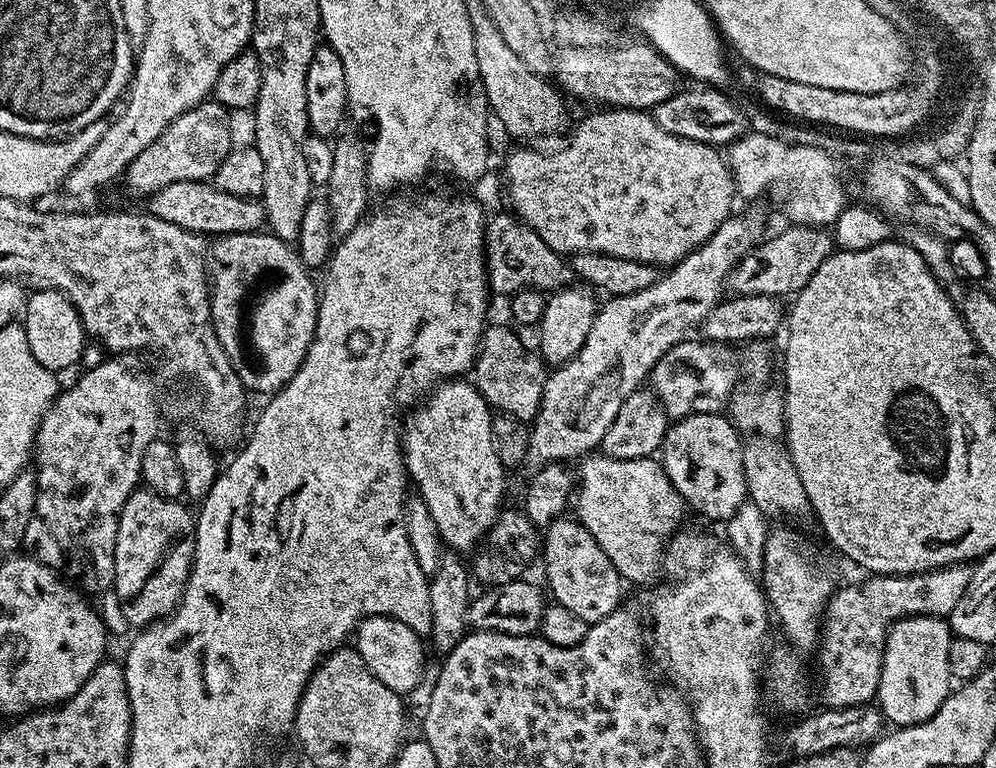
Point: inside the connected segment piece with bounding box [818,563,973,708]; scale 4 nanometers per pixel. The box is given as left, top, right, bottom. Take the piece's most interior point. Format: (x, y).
(856, 622)

